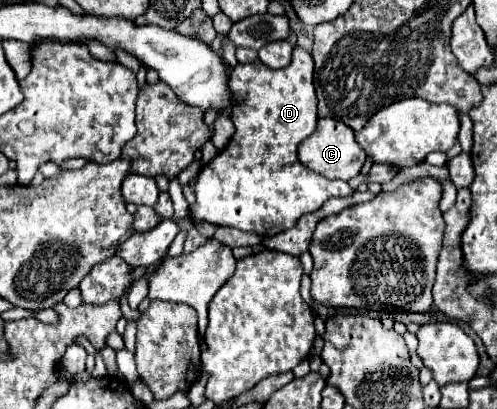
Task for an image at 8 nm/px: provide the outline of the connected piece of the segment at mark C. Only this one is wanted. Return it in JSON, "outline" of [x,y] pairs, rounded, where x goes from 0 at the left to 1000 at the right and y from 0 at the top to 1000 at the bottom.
{"outline":[[[642,291],[638,320],[602,355],[602,394],[658,438],[690,438],[690,443],[710,438],[714,428],[722,428],[734,384],[738,379],[730,359],[714,345],[710,315],[698,311],[690,296],[674,291]]]}

